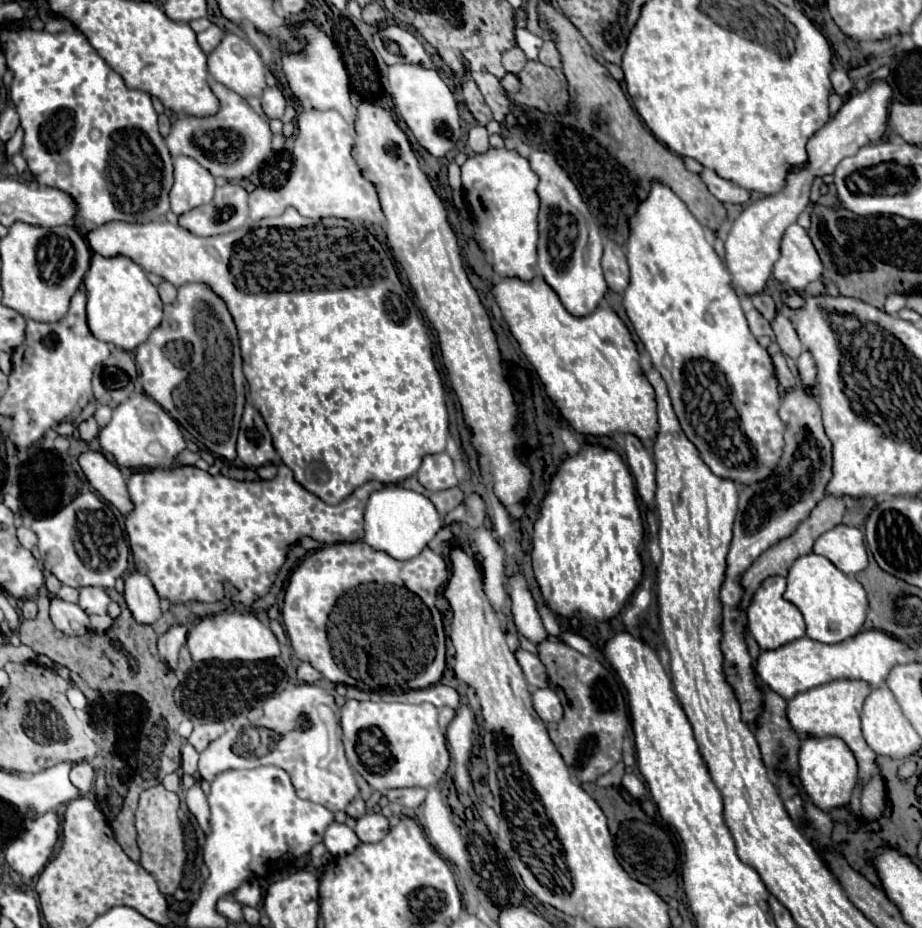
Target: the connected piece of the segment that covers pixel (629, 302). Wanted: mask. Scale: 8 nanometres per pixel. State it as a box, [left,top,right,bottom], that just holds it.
[624,181,786,485]

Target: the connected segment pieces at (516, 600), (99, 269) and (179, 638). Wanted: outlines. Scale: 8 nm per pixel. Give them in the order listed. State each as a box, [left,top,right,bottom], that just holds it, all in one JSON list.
[[510,573,548,645],[84,255,162,351],[158,627,186,669]]

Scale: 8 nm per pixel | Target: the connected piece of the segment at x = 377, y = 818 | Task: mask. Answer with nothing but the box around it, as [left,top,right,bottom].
[354,811,390,843]

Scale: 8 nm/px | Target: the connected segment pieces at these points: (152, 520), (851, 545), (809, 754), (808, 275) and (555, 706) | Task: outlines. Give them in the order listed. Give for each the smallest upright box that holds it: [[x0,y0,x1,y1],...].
[[126,463,384,605],[814,525,868,575],[800,735,858,811],[772,225,822,289],[532,687,564,723]]

